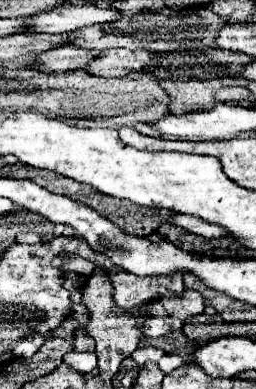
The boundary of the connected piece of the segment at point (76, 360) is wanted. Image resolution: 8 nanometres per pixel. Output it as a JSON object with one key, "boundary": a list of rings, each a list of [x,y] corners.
{"boundary":[[[72,351],[72,353],[66,353],[64,355],[64,363],[70,365],[72,369],[80,371],[80,373],[90,373],[96,367],[96,355],[94,353]]]}

